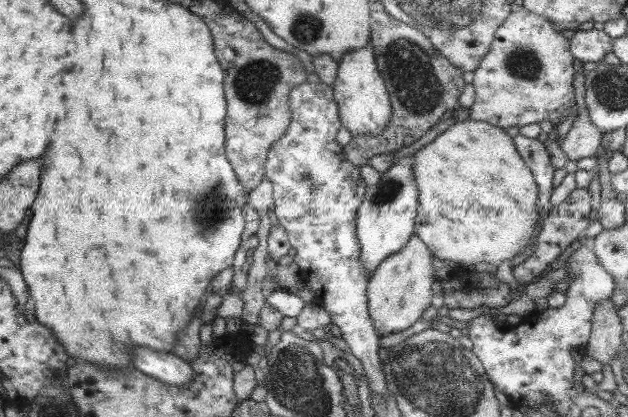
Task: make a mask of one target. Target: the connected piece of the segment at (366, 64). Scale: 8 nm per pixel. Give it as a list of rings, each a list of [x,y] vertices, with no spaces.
[[[367,43],[359,50],[351,50],[343,54],[338,63],[335,80],[331,85],[340,125],[353,137],[354,135],[378,135],[387,126],[387,122],[390,122],[390,115],[393,113],[389,91],[375,63],[372,44]]]

